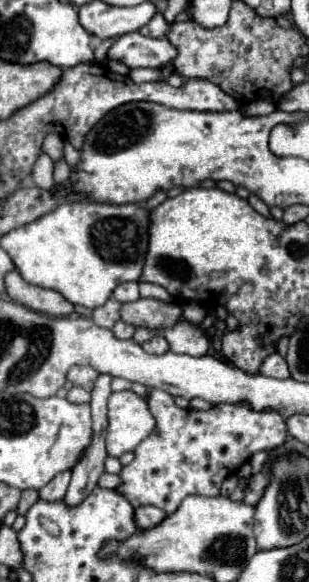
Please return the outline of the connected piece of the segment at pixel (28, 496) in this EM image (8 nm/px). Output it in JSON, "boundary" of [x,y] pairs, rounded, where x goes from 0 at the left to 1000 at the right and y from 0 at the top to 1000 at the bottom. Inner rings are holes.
{"boundary":[[[94,840],[94,844],[74,844],[74,847],[68,847],[61,871],[55,871],[55,881],[61,881],[61,885],[81,885],[81,881],[87,881],[87,875],[94,875],[120,857],[126,857],[120,844],[100,844],[100,840]]]}

